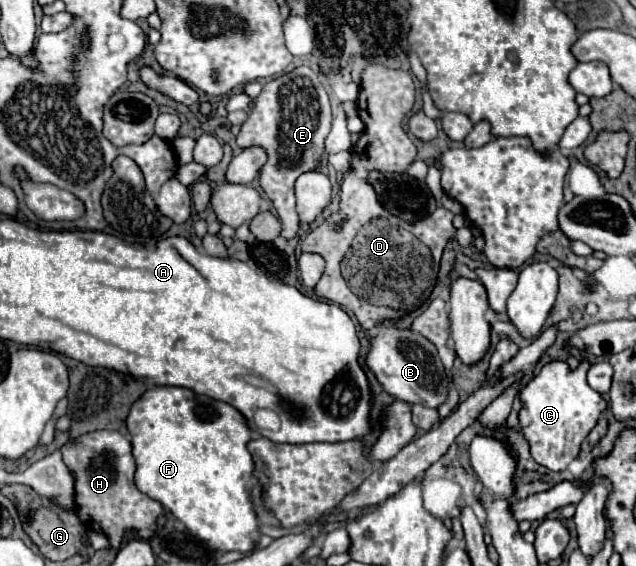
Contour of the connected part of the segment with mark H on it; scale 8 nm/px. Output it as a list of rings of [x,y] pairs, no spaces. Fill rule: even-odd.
[[[94,431],[66,443],[62,447],[64,463],[74,475],[74,505],[76,515],[86,529],[104,533],[116,549],[128,535],[148,539],[154,535],[156,517],[164,515],[164,507],[140,493],[134,485],[134,455],[130,441],[118,431]]]

